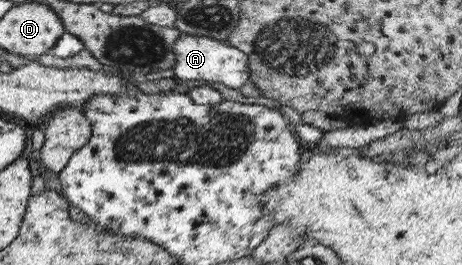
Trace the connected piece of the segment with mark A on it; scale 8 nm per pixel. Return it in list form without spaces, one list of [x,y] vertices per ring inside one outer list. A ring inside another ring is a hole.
[[[179,34],[172,45],[174,77],[180,80],[206,80],[220,82],[226,88],[239,90],[249,80],[246,56],[229,44],[220,43],[208,37]]]

